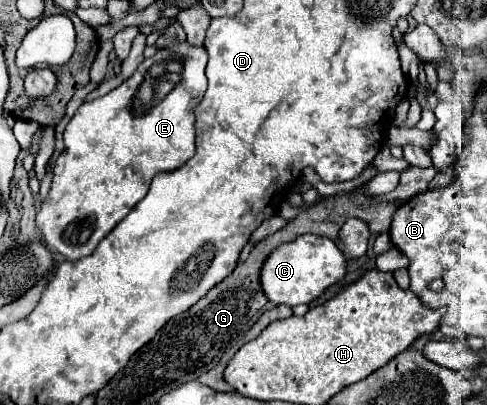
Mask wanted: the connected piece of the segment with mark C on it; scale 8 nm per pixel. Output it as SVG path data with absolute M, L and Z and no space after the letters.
M305 233L301 237L295 237L289 243L283 243L275 247L267 259L261 265L259 281L265 297L275 305L299 305L299 303L311 303L317 299L327 287L341 281L345 277L345 255L337 249L337 245L329 237L319 237Z

